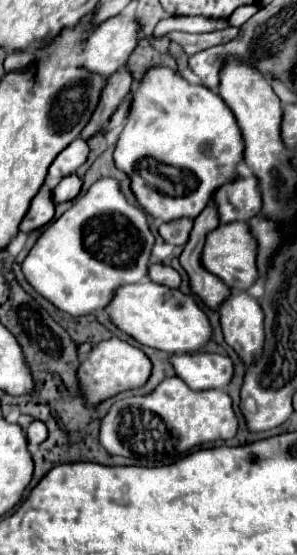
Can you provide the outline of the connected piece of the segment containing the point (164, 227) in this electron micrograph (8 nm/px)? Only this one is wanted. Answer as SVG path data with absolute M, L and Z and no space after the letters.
M176 220L168 224L160 224L158 234L164 238L164 242L172 246L184 246L188 242L190 230L192 230L192 220Z

